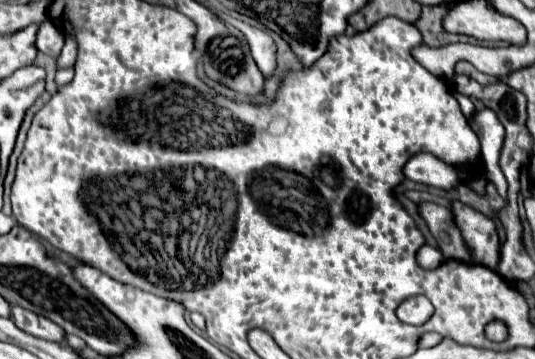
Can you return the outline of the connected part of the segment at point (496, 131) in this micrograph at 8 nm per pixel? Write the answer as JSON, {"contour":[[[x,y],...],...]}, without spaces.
{"contour":[[[488,108],[478,110],[470,118],[470,126],[482,144],[482,168],[486,170],[488,180],[498,188],[498,194],[506,200],[508,186],[506,186],[506,178],[498,166],[498,158],[500,158],[500,150],[502,150],[502,142],[504,142],[504,126],[496,118],[496,114]]]}

